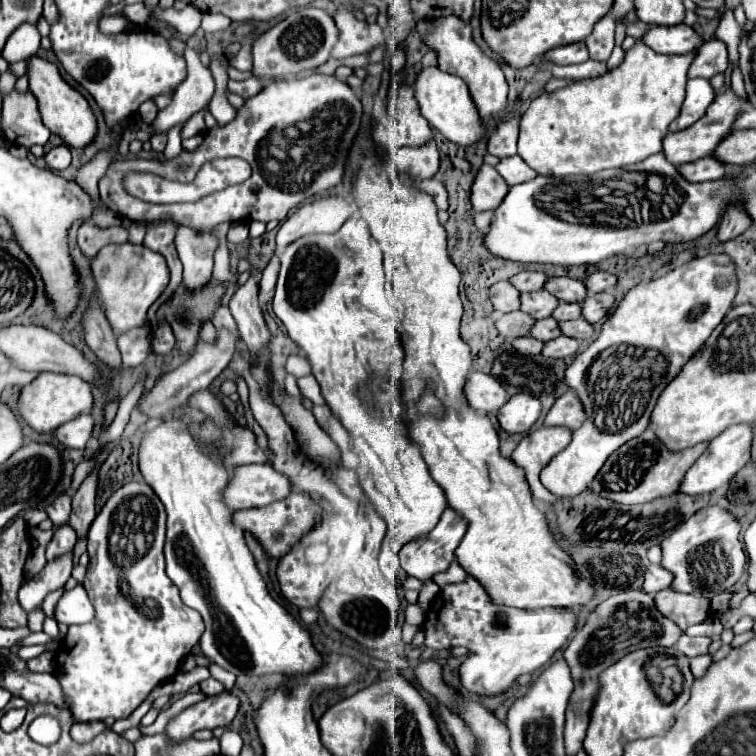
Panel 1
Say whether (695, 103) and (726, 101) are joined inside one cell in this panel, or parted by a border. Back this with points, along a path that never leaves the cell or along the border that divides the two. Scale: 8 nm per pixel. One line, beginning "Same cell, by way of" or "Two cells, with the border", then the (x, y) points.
Two cells, with the border (669, 132), (682, 131), (682, 129), (690, 128), (696, 121), (699, 121), (706, 114), (708, 107), (714, 102), (716, 94)

